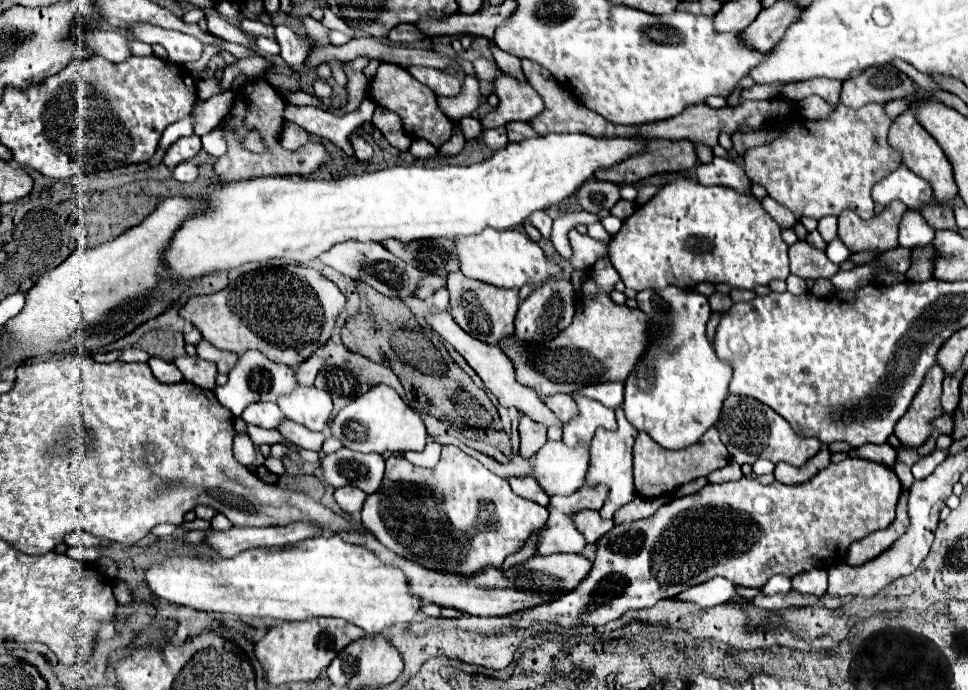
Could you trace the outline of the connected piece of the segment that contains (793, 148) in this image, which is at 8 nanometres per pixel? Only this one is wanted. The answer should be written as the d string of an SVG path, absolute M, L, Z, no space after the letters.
M837 102L829 118L823 120L809 120L805 116L799 116L797 110L789 112L787 116L793 122L785 122L779 126L779 134L771 140L771 144L755 146L749 148L743 156L745 164L745 174L753 184L765 186L767 194L795 212L799 218L809 216L815 220L821 220L825 216L839 216L845 208L851 208L857 212L863 220L869 220L873 216L873 198L871 198L871 188L883 180L885 174L893 172L899 168L903 162L903 154L893 148L887 140L891 118L887 116L883 104L865 104L861 108L849 108L843 102Z

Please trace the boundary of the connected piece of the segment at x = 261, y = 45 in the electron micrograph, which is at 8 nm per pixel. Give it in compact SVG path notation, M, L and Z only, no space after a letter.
M257 36L257 52L255 54L271 54L277 56L279 54L279 44L265 38L265 36Z

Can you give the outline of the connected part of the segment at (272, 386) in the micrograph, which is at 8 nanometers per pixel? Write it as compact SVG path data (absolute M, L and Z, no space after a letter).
M247 350L239 356L235 368L229 372L229 380L225 386L215 386L215 396L217 400L229 408L233 412L233 416L239 416L249 404L259 402L259 400L267 400L267 402L277 402L279 394L291 392L299 386L297 382L297 372L295 368L289 368L287 364L277 364L273 360L269 360L265 354L257 352L257 350Z

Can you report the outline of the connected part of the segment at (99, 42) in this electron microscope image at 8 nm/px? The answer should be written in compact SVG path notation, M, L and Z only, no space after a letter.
M81 28L73 30L73 38L79 44L89 46L97 56L103 56L111 62L125 62L131 56L129 36L121 30L93 30L81 32Z

